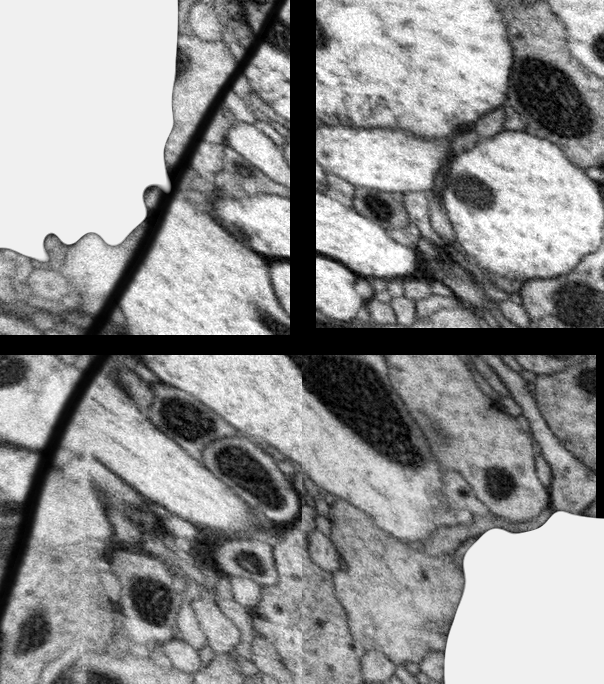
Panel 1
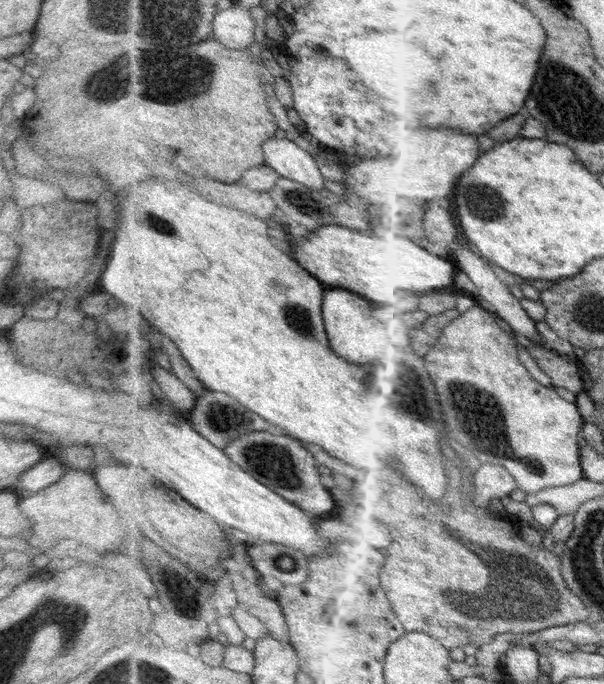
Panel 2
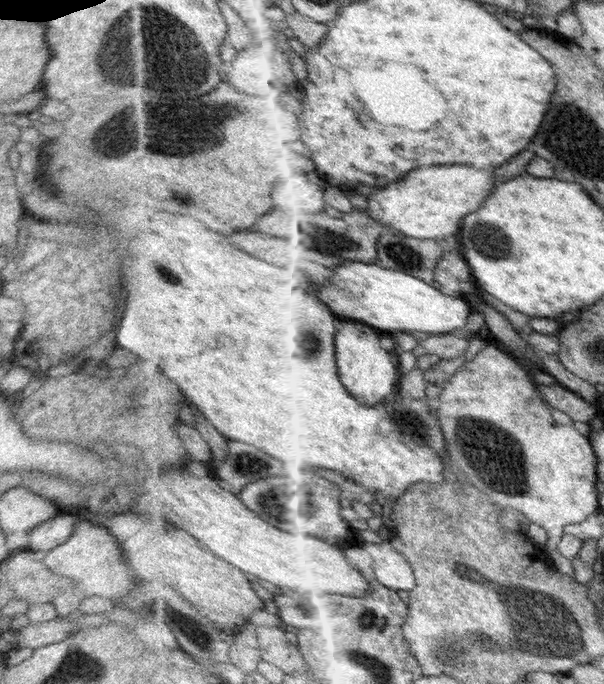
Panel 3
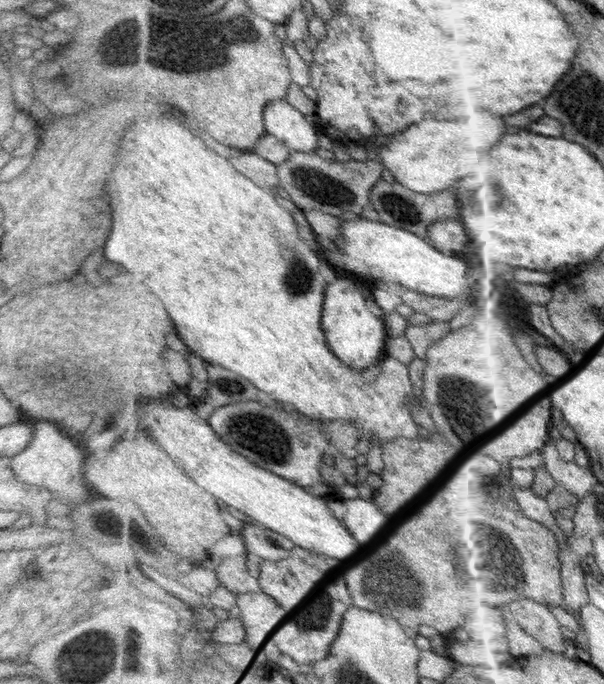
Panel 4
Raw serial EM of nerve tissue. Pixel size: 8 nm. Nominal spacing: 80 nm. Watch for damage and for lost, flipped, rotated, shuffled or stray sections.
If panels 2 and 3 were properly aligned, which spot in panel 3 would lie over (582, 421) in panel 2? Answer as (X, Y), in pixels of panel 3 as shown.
(599, 456)

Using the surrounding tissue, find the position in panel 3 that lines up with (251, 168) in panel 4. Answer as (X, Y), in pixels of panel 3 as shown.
(256, 243)

